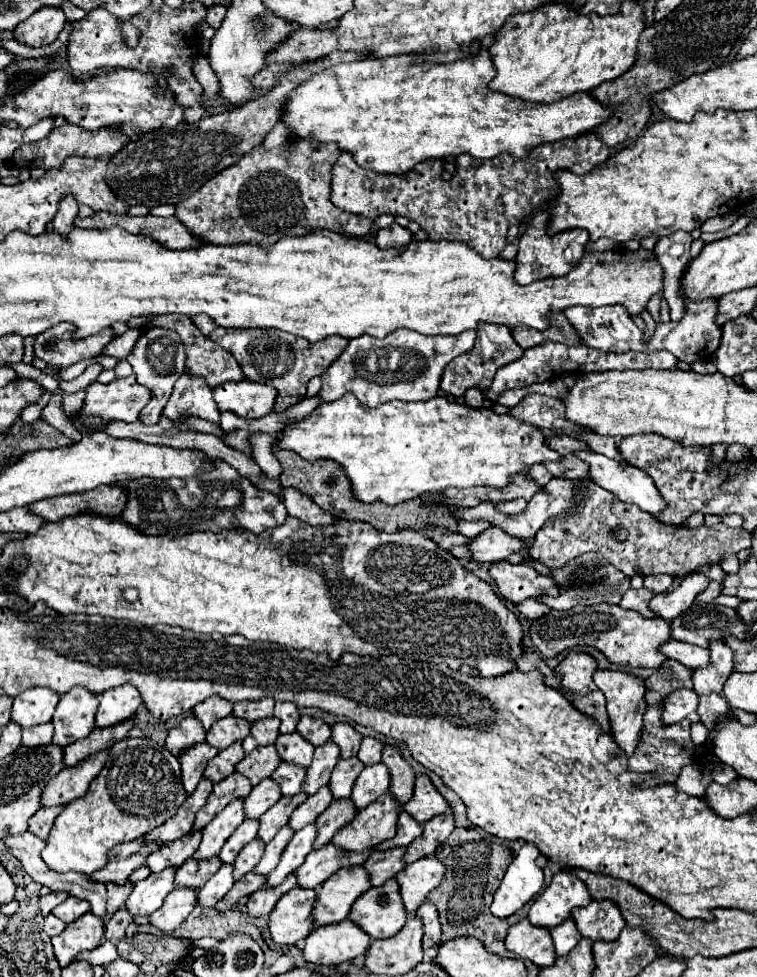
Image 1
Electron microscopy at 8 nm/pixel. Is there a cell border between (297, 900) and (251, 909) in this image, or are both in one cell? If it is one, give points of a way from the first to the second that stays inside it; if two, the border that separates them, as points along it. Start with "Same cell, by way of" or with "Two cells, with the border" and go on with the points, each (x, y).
Two cells, with the border (268, 916), (274, 910), (276, 903), (288, 891), (297, 886)

